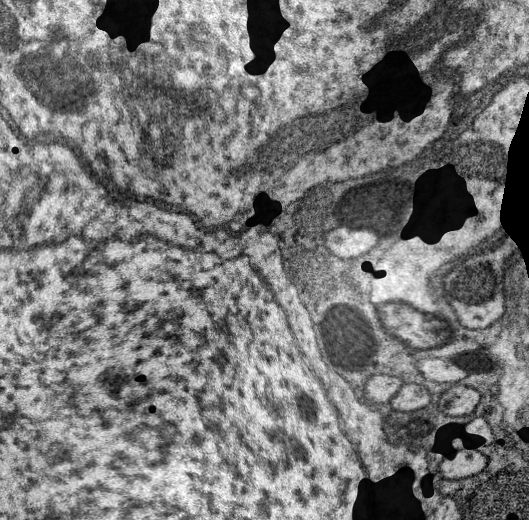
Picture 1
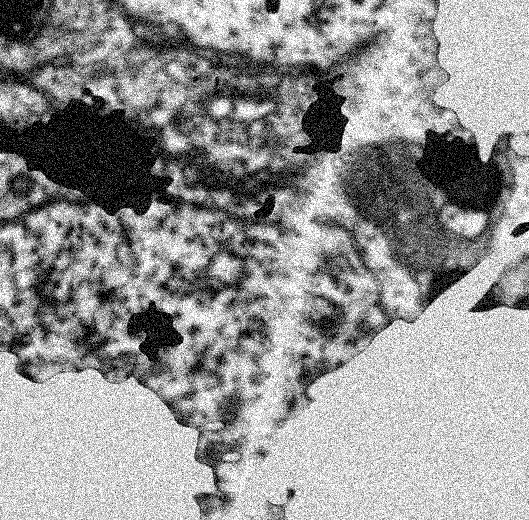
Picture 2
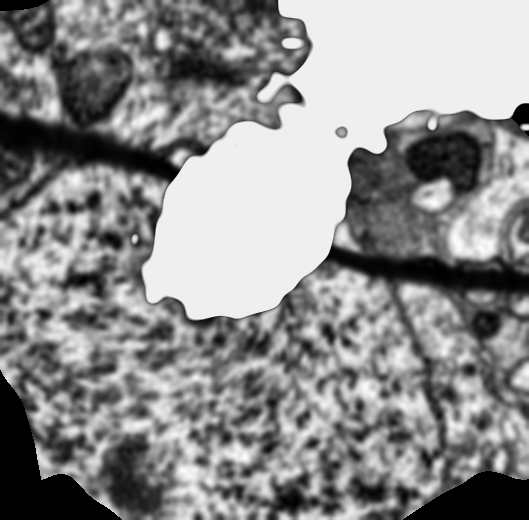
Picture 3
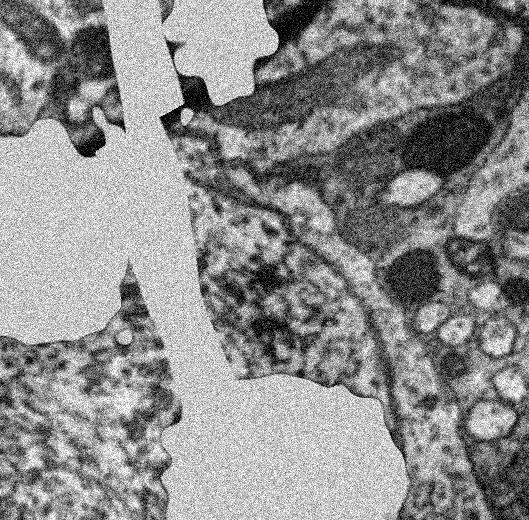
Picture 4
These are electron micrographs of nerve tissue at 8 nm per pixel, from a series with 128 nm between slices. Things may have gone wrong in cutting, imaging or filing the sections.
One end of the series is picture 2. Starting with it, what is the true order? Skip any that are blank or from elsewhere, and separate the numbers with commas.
2, 3, 1, 4

